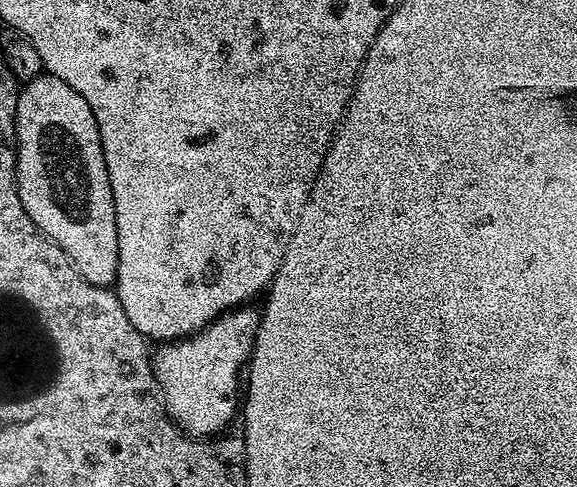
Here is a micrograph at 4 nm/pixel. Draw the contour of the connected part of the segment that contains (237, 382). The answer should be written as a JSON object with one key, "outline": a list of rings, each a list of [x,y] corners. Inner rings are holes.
{"outline":[[[247,304],[232,308],[191,337],[164,342],[154,347],[155,355],[153,352],[149,361],[151,372],[155,376],[155,385],[161,395],[161,405],[166,417],[170,418],[184,434],[215,436],[218,430],[223,430],[230,424],[234,414],[236,417],[241,406],[241,375],[248,365],[259,327],[260,311],[250,310],[251,308]]]}

